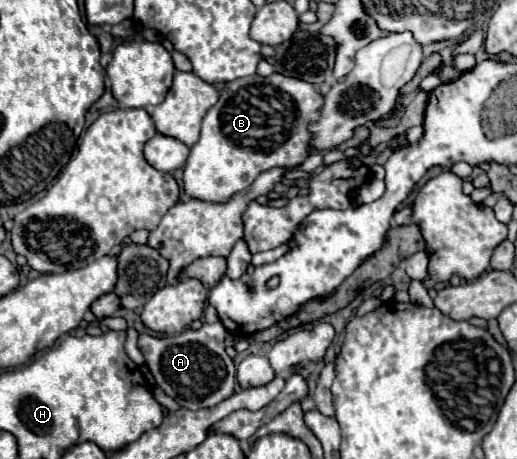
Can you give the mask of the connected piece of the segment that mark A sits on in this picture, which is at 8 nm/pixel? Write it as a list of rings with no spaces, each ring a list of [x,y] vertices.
[[[220,322],[204,324],[200,330],[186,330],[176,336],[138,336],[138,348],[146,358],[146,366],[152,372],[156,386],[174,398],[182,408],[200,410],[212,408],[226,400],[234,392],[236,368],[232,358],[224,350],[226,328]]]

